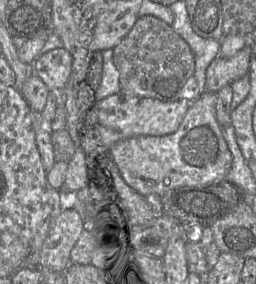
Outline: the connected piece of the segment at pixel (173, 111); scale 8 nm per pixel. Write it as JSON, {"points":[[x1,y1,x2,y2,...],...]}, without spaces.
{"points":[[122,93,97,101,86,116,81,148,76,148,75,154,69,161,65,179,59,191,77,192,90,183,96,183,93,181,94,161,98,155,105,154,106,150,116,142,138,136,165,136,176,132,190,104,182,99,165,102]]}

